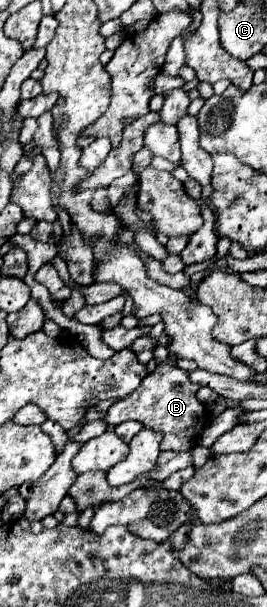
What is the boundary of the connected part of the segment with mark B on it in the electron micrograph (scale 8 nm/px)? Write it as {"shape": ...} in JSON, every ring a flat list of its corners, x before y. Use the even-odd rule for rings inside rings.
{"shape":[[169,354,163,364,159,364,151,374,143,378,141,386,135,392,125,396,123,400,117,400,107,410,105,422,117,426,123,420,139,420,143,426,157,426,157,430,165,432,161,450,185,452,193,448,197,434,201,434,201,430,207,426,207,410,195,396,201,386,195,386,195,382,189,380,189,372,177,368,175,362,175,354]]}

